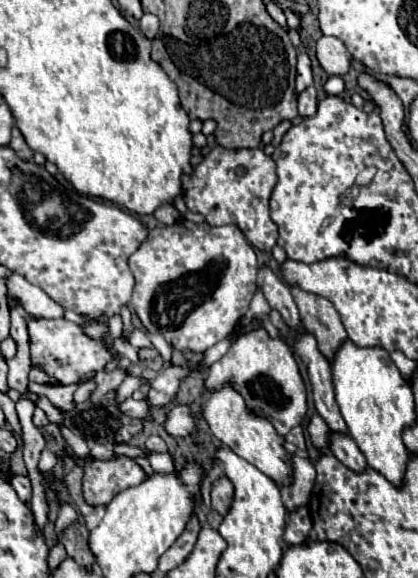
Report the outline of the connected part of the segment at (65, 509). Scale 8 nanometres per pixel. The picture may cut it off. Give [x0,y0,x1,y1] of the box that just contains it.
[55,504,77,538]

